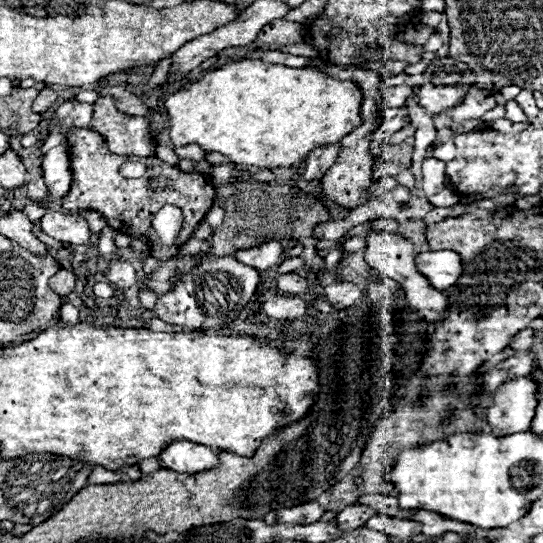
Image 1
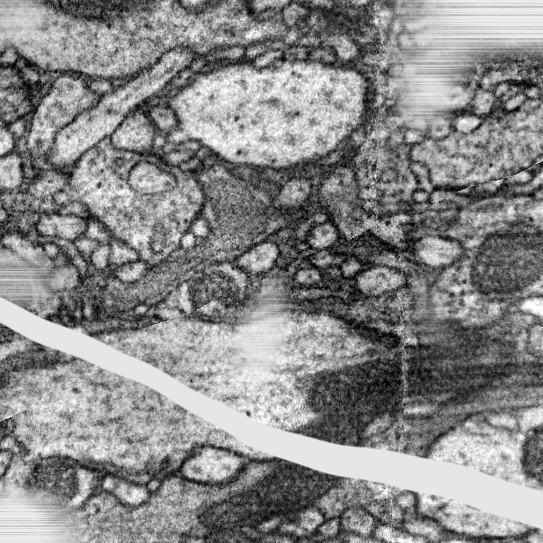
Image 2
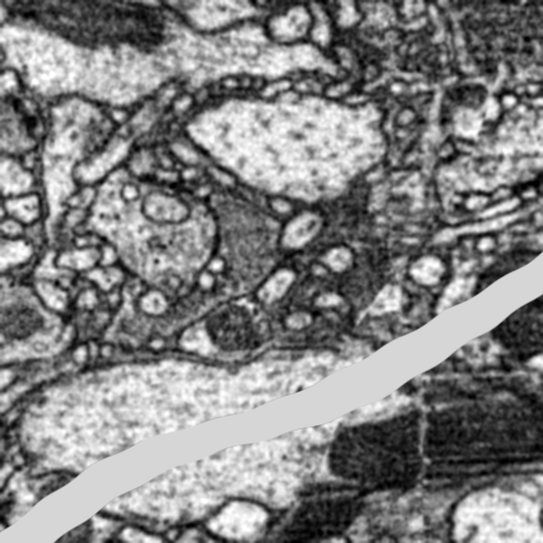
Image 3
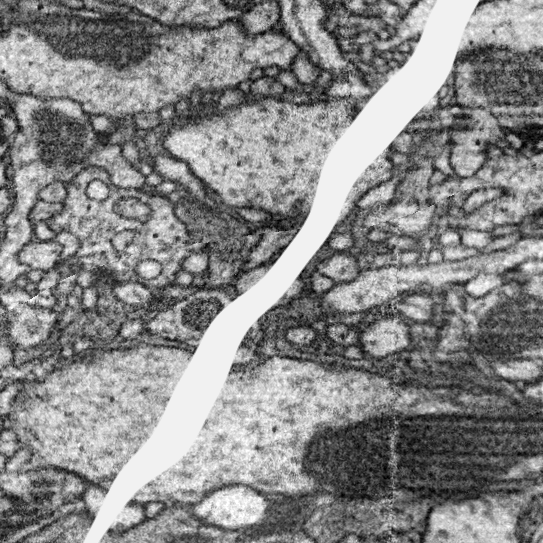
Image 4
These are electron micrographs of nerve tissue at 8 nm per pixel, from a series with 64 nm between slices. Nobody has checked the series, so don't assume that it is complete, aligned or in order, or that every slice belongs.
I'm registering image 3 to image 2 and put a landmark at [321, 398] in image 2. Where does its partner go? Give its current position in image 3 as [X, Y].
[341, 455]

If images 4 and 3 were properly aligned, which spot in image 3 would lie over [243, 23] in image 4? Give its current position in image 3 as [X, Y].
[281, 24]

